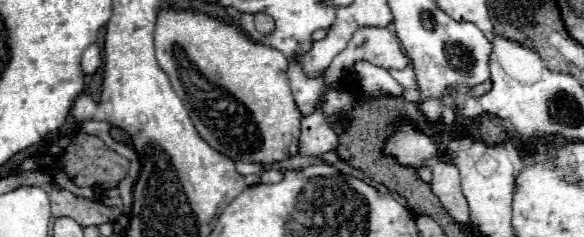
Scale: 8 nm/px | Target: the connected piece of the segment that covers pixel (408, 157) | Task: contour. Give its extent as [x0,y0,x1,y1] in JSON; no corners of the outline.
[384,124,442,168]

